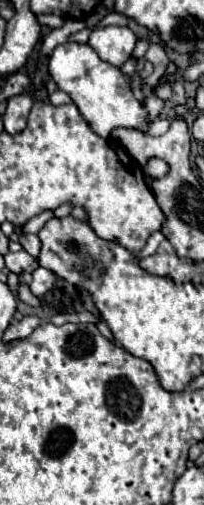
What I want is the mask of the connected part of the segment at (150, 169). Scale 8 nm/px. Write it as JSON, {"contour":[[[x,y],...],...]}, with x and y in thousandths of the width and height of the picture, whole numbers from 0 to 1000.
{"contour":[[[740,313],[740,317],[701,329],[701,337],[711,337],[711,345],[721,345],[730,352],[770,356],[770,352],[789,352],[789,349],[809,349],[809,345],[828,341],[828,329],[819,329],[809,317],[789,317],[789,313]]]}

